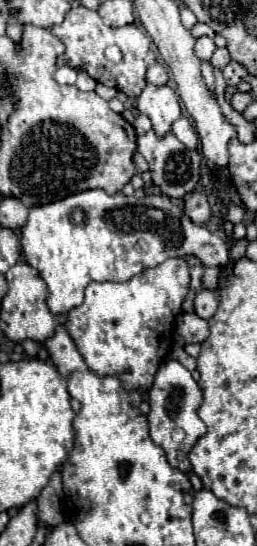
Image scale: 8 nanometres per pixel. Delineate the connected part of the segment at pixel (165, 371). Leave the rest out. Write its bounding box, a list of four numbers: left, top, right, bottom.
[147,365,205,473]

